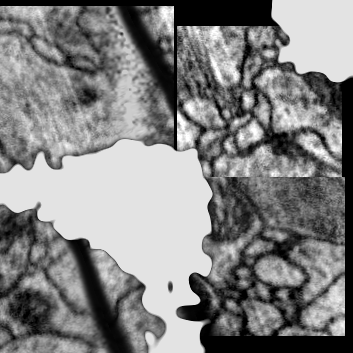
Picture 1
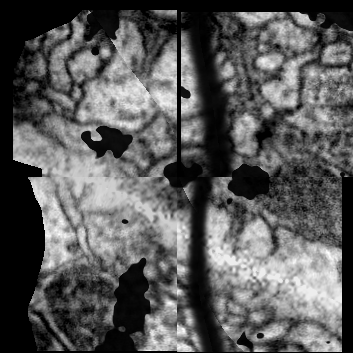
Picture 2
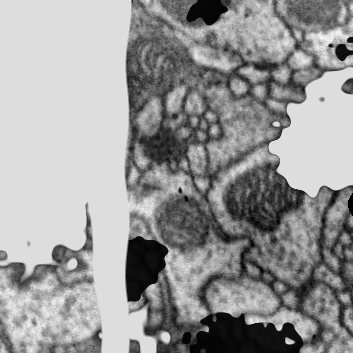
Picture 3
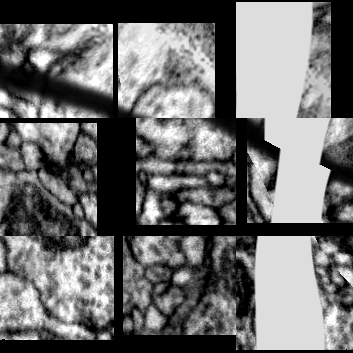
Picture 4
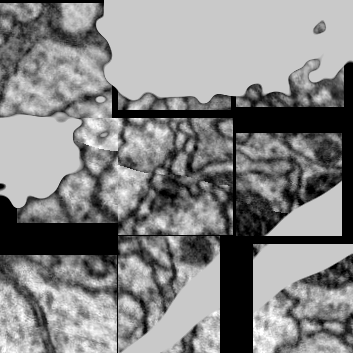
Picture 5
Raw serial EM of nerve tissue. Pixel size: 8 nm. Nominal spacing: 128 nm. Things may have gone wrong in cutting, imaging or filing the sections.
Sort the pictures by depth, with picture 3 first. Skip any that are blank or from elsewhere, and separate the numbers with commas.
3, 5, 1, 4, 2

